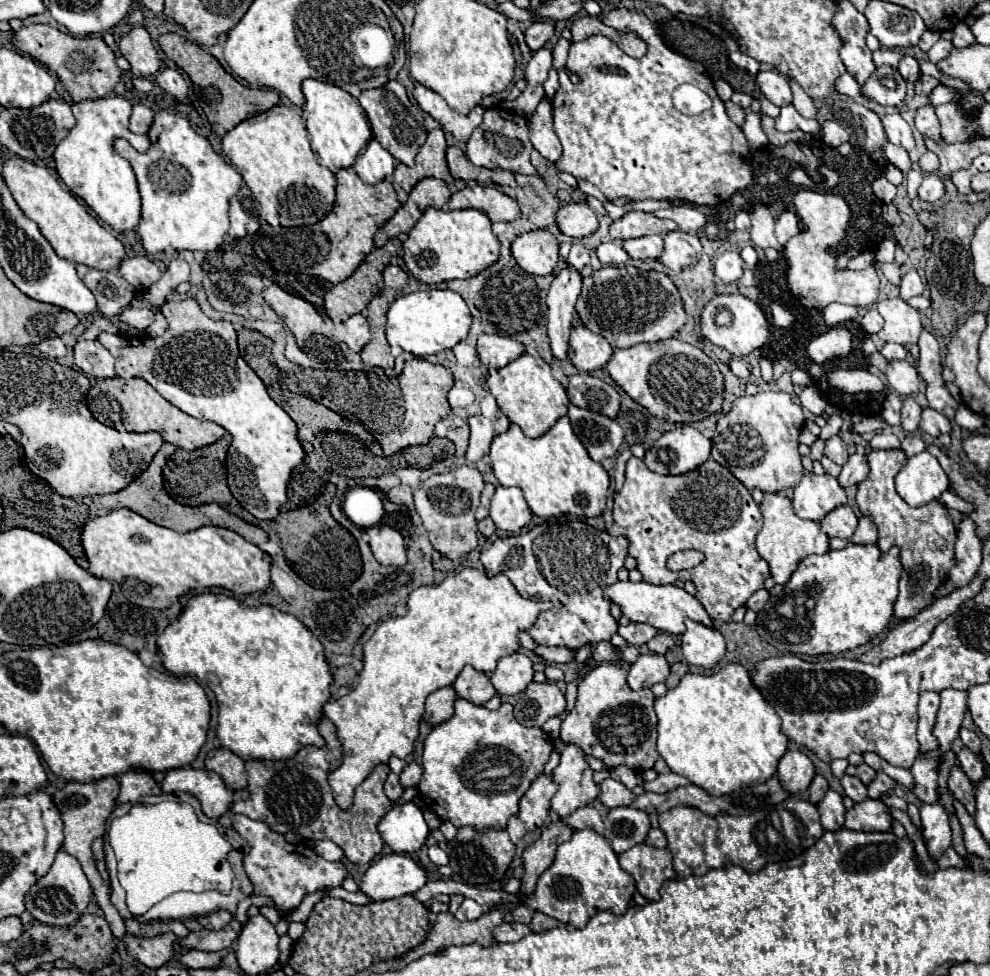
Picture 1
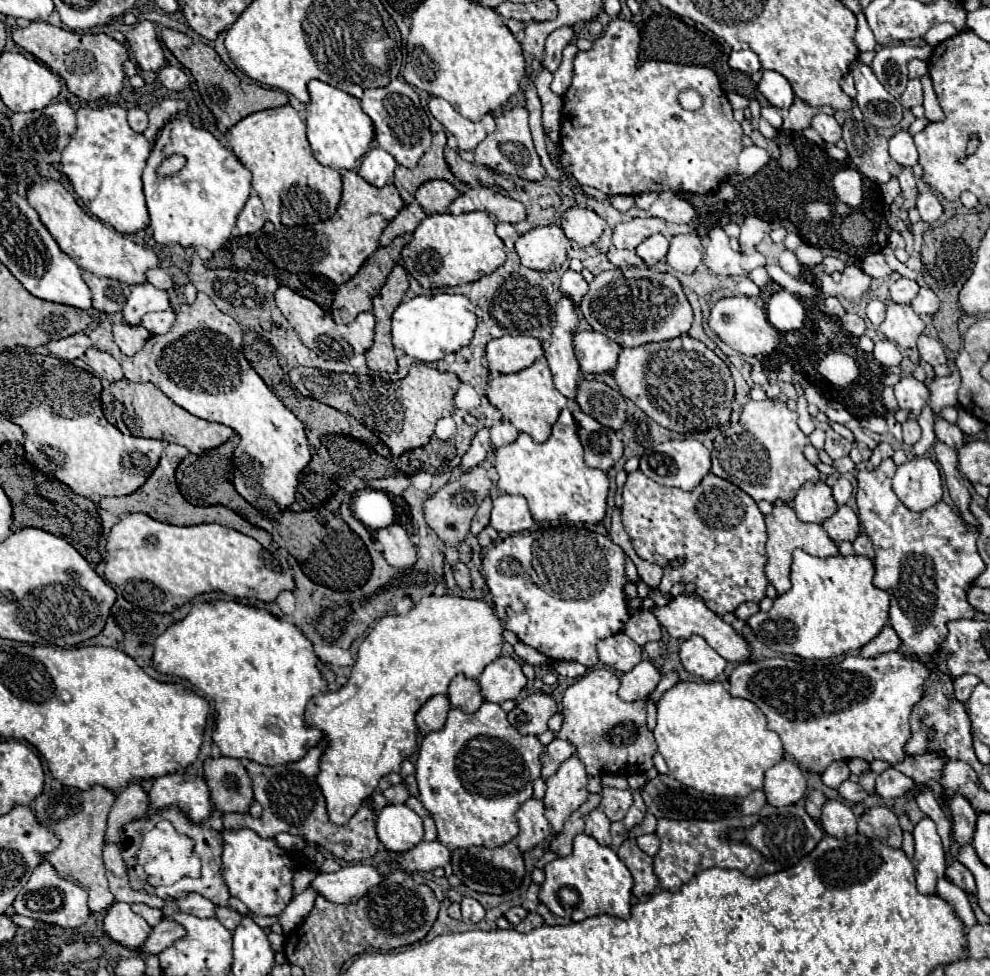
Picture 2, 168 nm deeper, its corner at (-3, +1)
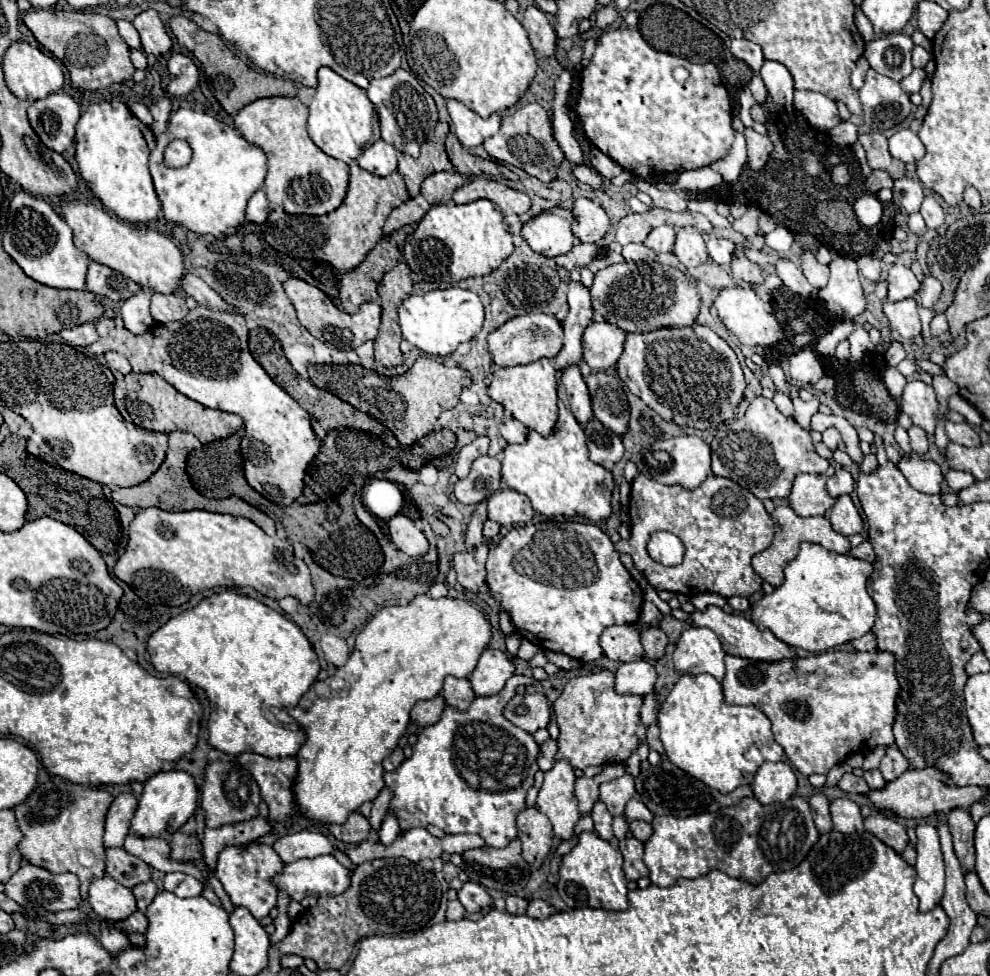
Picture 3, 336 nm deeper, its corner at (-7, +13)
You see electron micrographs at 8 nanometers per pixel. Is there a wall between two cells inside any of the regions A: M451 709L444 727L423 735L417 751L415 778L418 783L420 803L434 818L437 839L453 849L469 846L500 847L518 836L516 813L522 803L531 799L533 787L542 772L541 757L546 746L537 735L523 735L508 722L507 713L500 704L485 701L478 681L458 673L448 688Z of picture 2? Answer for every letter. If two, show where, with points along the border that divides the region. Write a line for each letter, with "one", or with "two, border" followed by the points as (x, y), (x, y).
A: two, border (484, 700), (473, 712), (465, 712), (457, 706), (451, 706)

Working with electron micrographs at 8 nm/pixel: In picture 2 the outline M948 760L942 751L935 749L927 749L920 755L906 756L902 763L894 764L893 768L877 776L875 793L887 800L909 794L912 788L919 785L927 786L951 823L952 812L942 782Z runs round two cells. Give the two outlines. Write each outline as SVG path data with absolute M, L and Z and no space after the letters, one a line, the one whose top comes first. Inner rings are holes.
M927 749L924 753L915 756L906 756L900 764L894 764L893 769L904 773L914 781L915 786L927 786L932 790L932 794L940 804L942 811L948 822L952 821L952 812L947 800L946 787L943 786L943 774L947 759L942 751Z
M893 768L878 775L875 781L875 793L885 800L909 794L915 787L910 777Z

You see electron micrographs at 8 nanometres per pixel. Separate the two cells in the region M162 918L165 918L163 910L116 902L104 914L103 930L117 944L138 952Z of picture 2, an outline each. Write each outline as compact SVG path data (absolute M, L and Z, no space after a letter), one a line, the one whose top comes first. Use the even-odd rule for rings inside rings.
M116 902L106 910L103 930L113 941L131 951L139 951L152 933L151 925L132 912L131 905Z
M133 904L131 909L133 913L136 913L136 915L140 915L140 917L144 918L153 928L160 924L162 918L165 918L163 910L153 909L153 907L148 907L148 905Z

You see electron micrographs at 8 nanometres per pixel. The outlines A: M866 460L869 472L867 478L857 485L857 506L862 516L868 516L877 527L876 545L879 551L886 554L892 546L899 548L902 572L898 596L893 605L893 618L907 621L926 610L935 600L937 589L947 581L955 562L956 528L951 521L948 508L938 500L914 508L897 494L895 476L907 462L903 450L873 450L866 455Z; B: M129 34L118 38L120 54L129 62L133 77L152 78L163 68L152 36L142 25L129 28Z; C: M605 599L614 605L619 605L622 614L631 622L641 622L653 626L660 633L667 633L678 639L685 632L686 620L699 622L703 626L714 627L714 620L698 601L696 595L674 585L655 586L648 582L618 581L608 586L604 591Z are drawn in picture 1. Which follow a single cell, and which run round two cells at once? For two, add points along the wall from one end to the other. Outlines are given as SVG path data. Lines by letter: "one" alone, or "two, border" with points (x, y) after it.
A: one
B: one
C: one

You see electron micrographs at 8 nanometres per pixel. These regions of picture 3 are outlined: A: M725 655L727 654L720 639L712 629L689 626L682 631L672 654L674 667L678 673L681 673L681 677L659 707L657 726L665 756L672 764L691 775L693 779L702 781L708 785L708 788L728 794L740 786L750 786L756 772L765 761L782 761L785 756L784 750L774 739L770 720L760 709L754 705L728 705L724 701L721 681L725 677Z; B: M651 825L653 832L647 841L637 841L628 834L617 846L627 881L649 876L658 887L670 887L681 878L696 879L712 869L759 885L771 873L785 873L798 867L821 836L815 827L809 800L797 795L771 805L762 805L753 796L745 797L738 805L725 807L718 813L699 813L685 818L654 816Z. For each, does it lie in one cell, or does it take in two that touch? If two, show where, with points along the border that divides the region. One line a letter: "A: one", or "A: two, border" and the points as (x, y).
A: two, border (681, 674), (707, 673), (720, 682)
B: two, border (644, 842), (642, 859), (649, 875)

